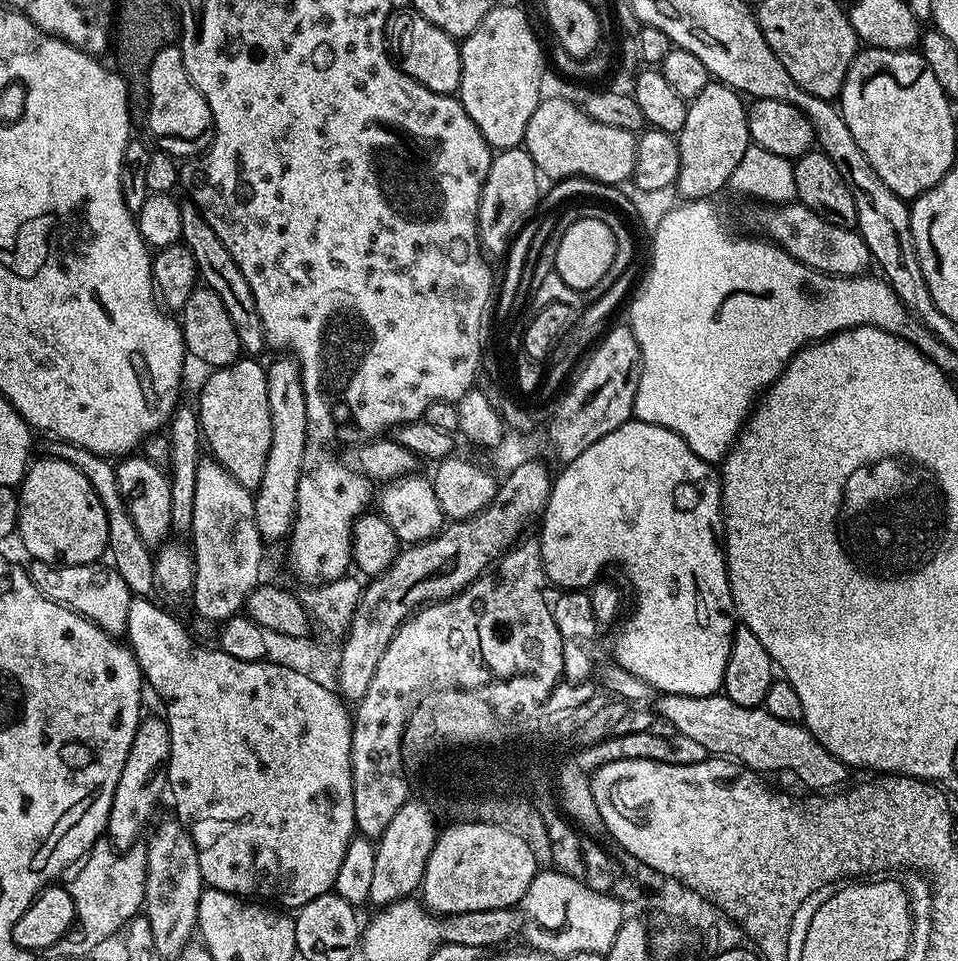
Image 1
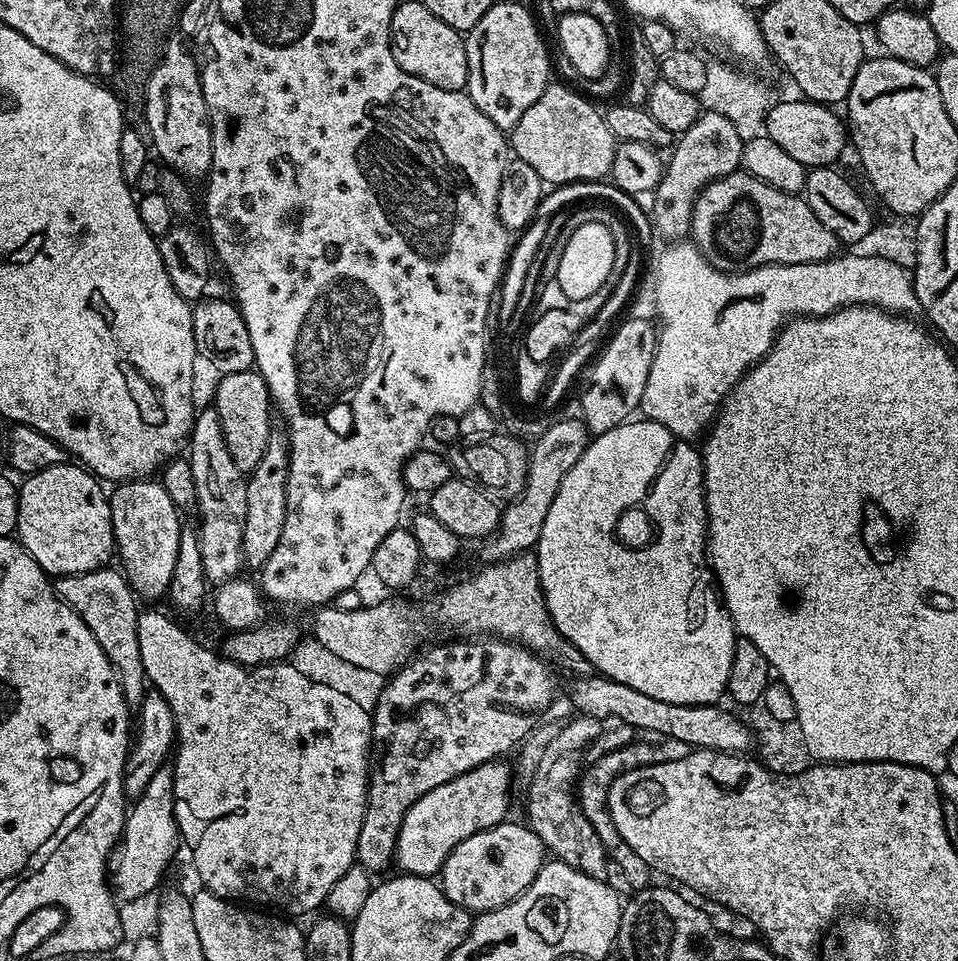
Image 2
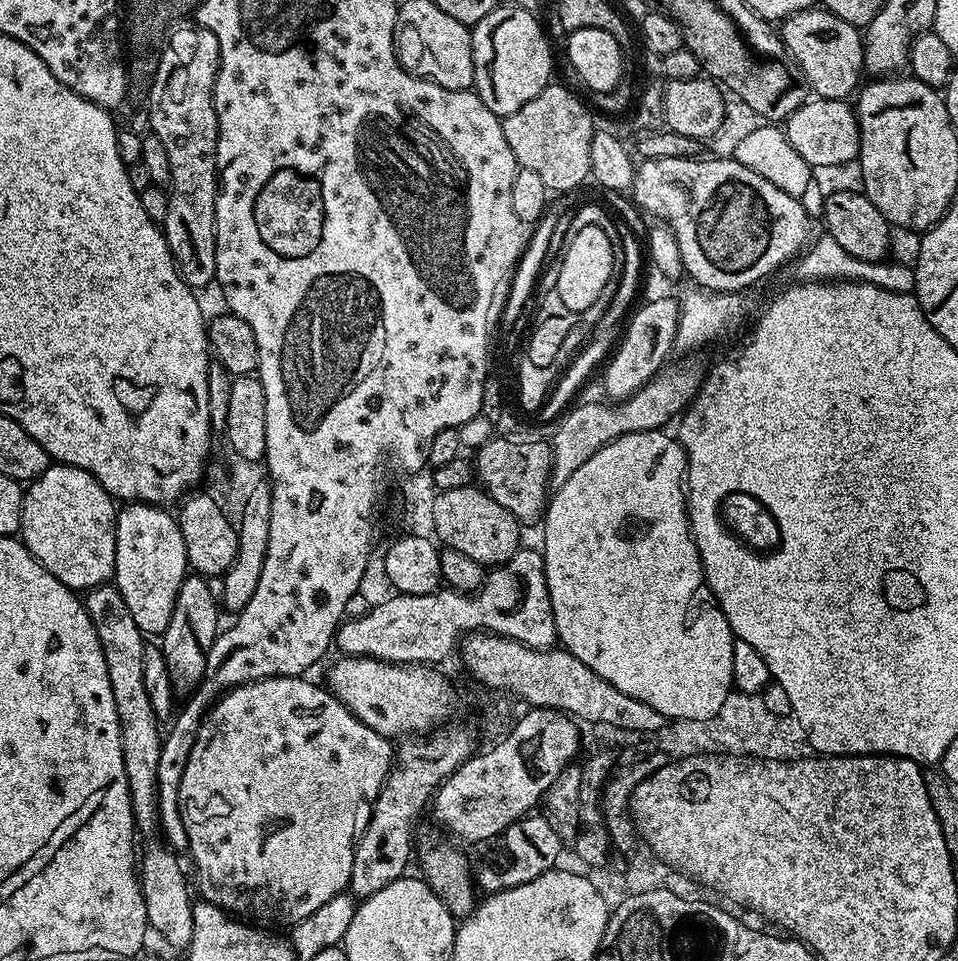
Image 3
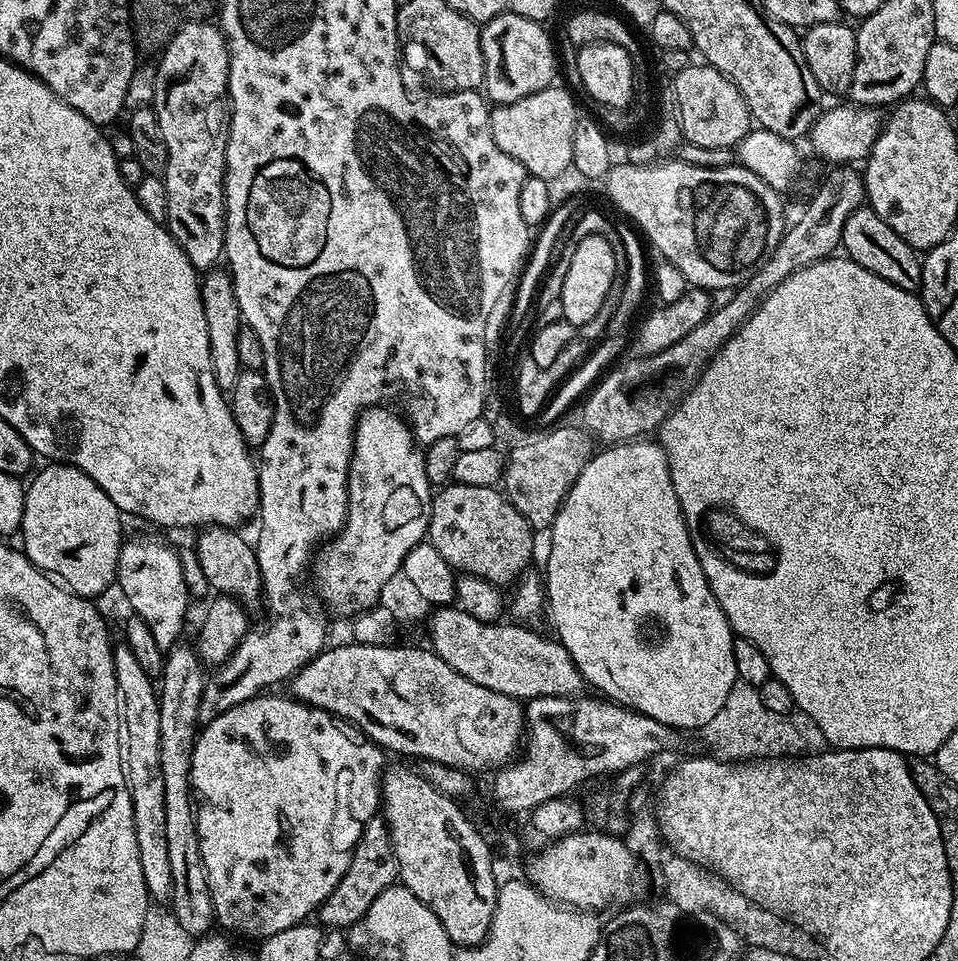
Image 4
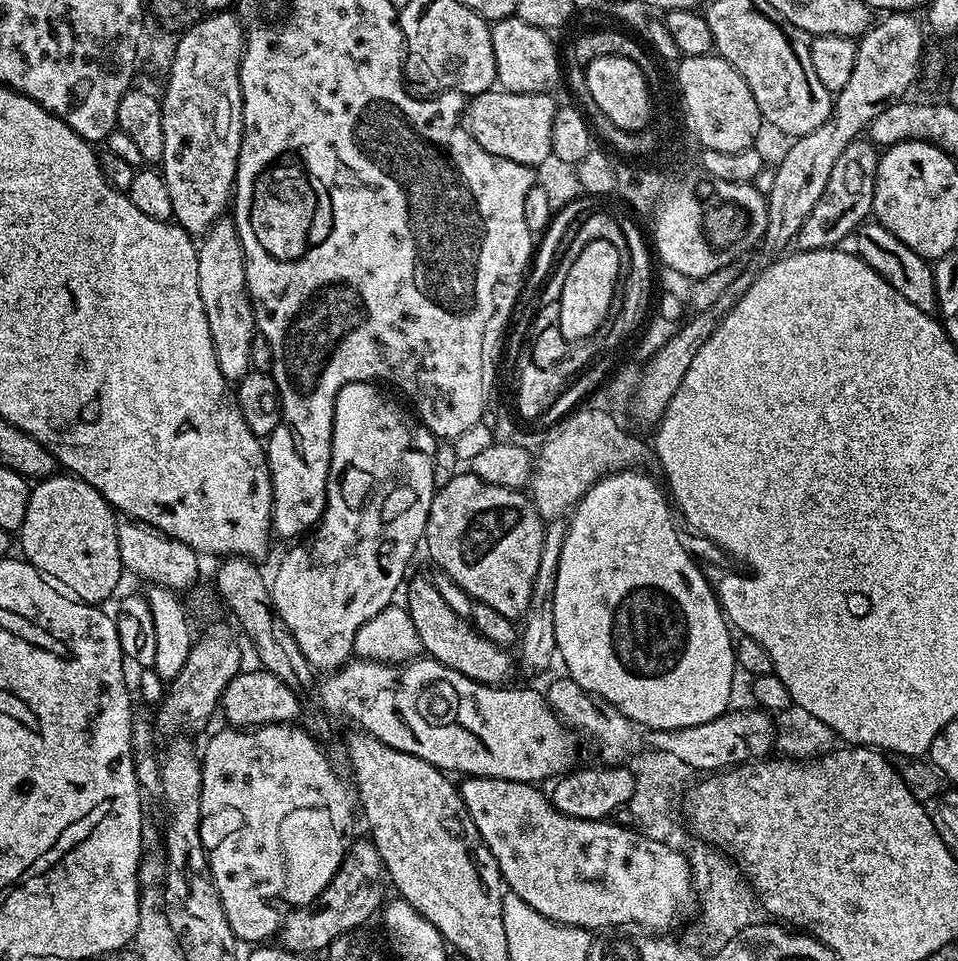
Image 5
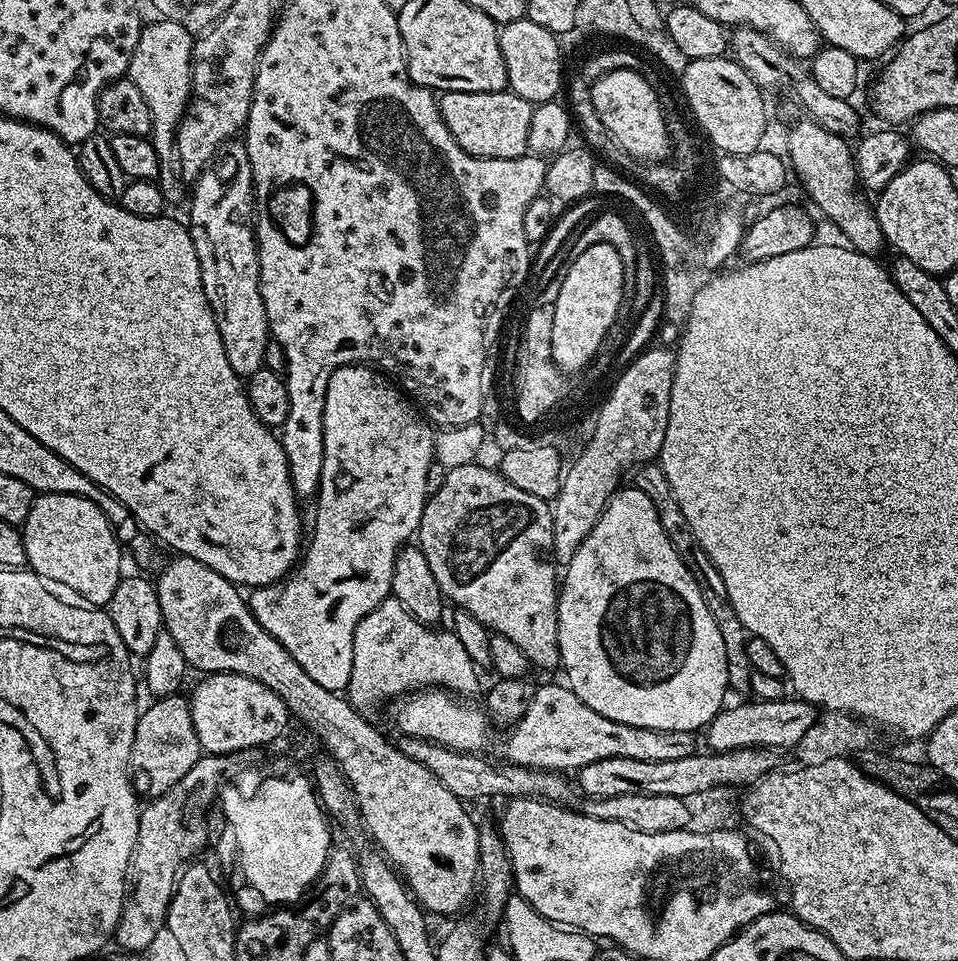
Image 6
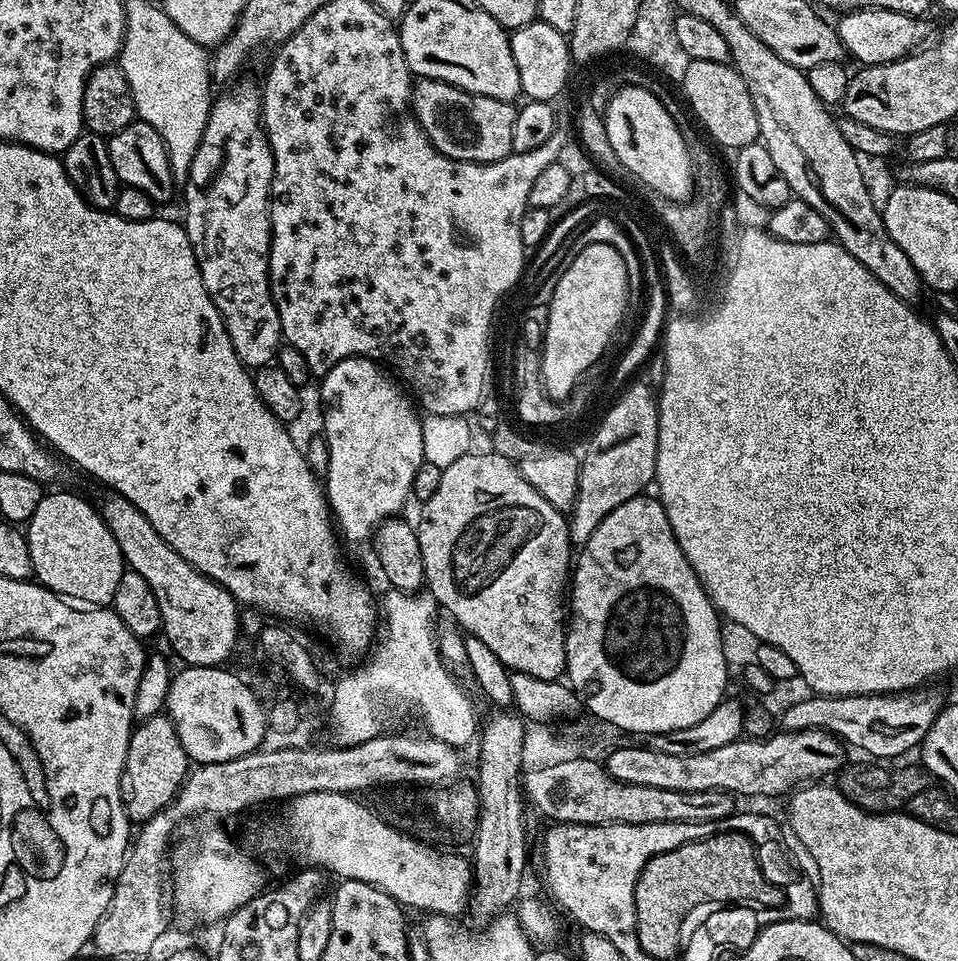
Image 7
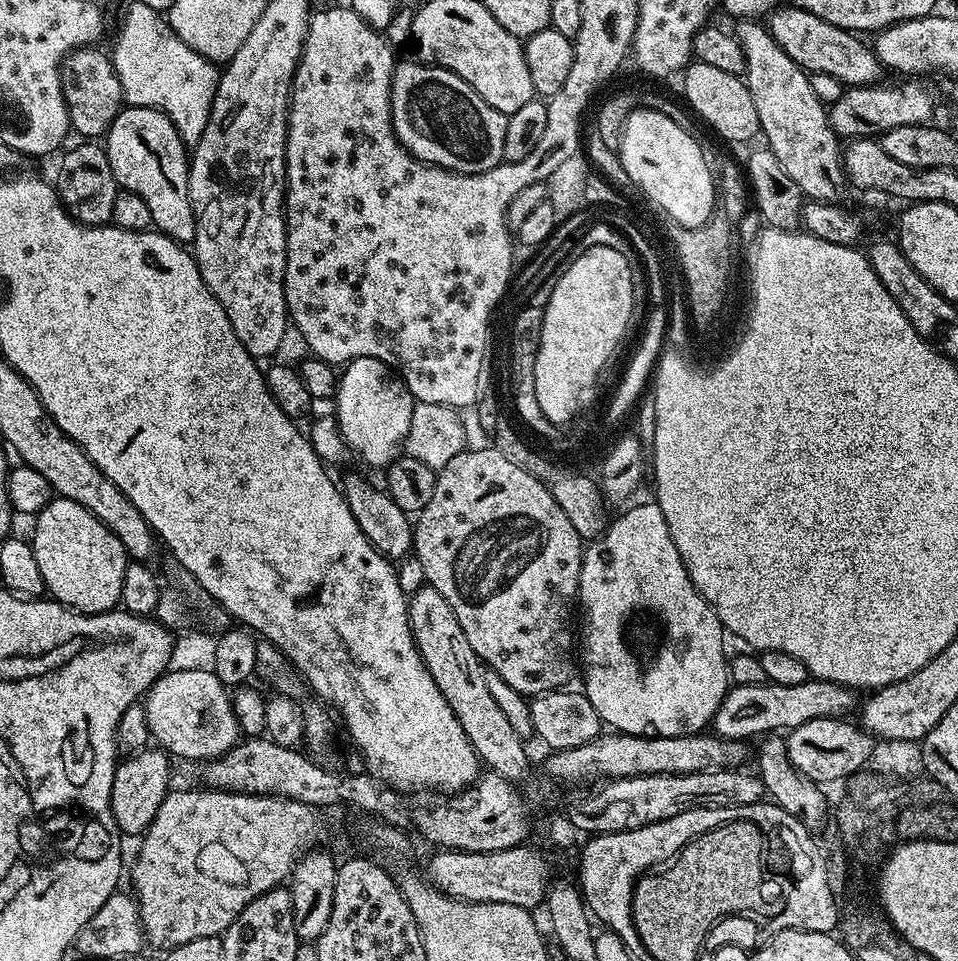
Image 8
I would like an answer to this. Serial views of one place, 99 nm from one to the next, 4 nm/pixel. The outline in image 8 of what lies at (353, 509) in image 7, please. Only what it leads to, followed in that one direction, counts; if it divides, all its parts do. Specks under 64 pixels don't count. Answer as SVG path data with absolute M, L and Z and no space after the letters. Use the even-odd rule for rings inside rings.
M354 358L339 373L335 402L339 439L344 439L370 467L387 469L401 455L410 430L414 401L403 380L378 358Z

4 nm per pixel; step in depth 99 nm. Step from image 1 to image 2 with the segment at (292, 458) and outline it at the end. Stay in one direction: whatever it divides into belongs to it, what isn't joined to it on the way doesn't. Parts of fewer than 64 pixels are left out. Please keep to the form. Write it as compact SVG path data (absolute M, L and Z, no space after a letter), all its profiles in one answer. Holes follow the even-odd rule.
M273 430L268 436L268 445L252 471L246 476L246 527L242 534L242 554L244 563L250 569L263 569L264 563L274 554L278 542L282 538L282 526L286 526L286 482L288 481L288 437L283 431Z

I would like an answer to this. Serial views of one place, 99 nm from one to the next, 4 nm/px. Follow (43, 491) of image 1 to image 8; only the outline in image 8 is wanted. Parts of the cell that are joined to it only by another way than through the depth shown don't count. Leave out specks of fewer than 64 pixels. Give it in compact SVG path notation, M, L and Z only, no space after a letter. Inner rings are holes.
M53 498L41 510L40 515L35 517L34 524L36 529L30 535L30 543L38 562L38 570L42 570L47 595L65 608L85 614L113 611L120 604L122 578L130 563L128 553L124 551L122 542L118 542L115 534L102 522L98 522L98 518L90 514L90 510L78 506L78 502L59 498Z

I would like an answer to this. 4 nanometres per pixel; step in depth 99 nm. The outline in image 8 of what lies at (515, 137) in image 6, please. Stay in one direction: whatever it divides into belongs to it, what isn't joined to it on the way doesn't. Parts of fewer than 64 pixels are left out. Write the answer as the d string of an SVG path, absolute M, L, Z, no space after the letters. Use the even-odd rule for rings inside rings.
M416 58L401 59L392 75L390 106L392 129L400 139L400 144L415 160L451 172L485 172L496 168L504 160L508 116L494 110L494 106L490 106L465 80L450 70L425 64Z

